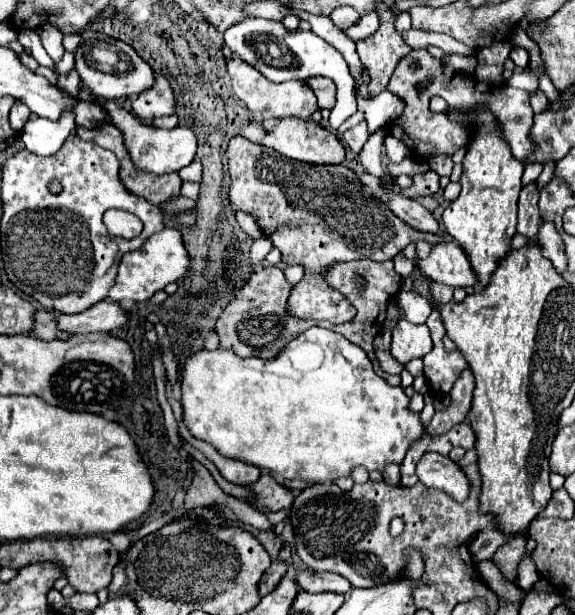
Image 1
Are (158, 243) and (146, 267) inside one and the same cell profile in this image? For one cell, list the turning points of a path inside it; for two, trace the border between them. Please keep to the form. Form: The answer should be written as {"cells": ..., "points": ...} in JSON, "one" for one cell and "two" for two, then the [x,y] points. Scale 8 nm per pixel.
{"cells":"one","points":[[155,257]]}

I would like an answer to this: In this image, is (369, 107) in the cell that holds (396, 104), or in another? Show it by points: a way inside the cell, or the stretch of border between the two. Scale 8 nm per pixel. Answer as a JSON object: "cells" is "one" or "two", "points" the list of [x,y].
{"cells":"one","points":[[382,108]]}

